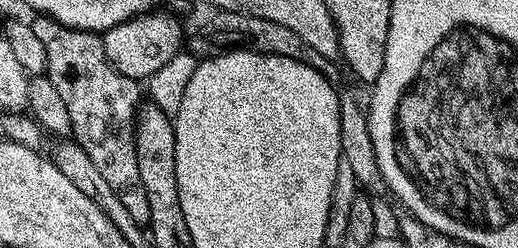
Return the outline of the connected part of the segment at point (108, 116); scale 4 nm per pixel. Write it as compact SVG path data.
M36 17L33 20L30 23L32 33L41 43L45 53L46 78L52 83L64 107L68 126L71 127L71 138L78 145L82 145L82 149L86 149L86 157L90 157L90 161L102 175L102 180L106 181L106 185L120 199L128 218L136 225L144 225L147 221L145 199L141 195L141 187L138 186L129 140L129 120L132 116L133 102L141 91L137 80L127 79L125 75L120 75L109 66L104 59L102 39L99 34L75 31L71 27L63 27L44 17Z

